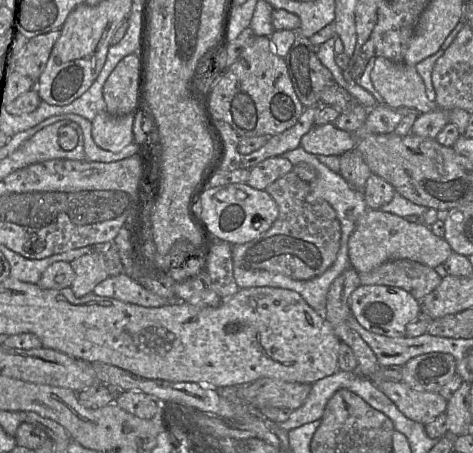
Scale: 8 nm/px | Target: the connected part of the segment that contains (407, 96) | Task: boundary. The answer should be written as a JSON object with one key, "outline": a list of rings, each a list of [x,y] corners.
{"outline":[[[376,57],[371,81],[385,104],[393,109],[410,107],[420,114],[437,109],[435,101],[428,99],[425,84],[416,67]]]}

